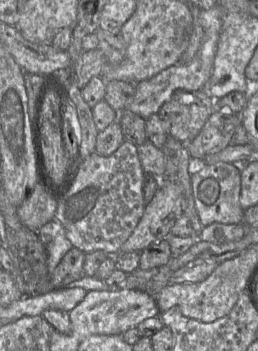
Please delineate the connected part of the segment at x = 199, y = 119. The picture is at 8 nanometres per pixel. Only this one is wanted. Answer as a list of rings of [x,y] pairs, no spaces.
[[[206,90],[176,91],[158,114],[167,135],[187,144],[201,131],[215,110],[215,100]]]

